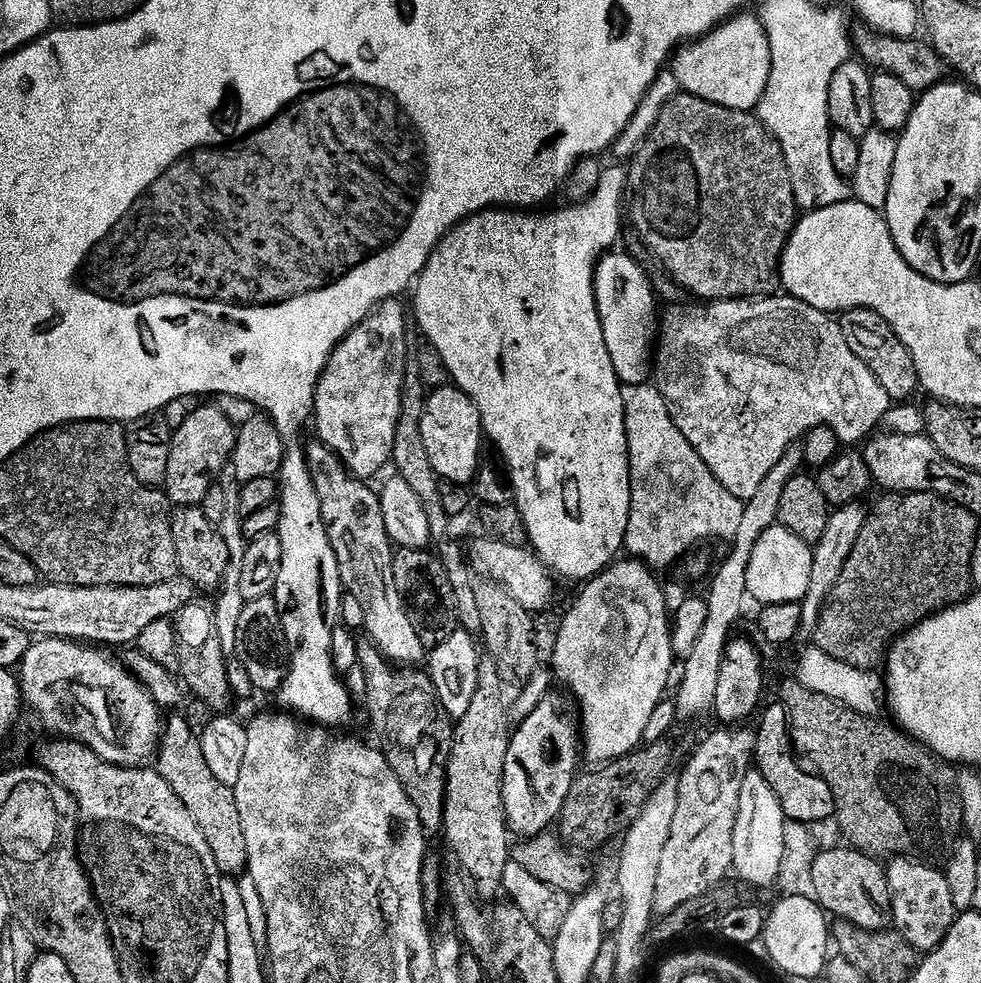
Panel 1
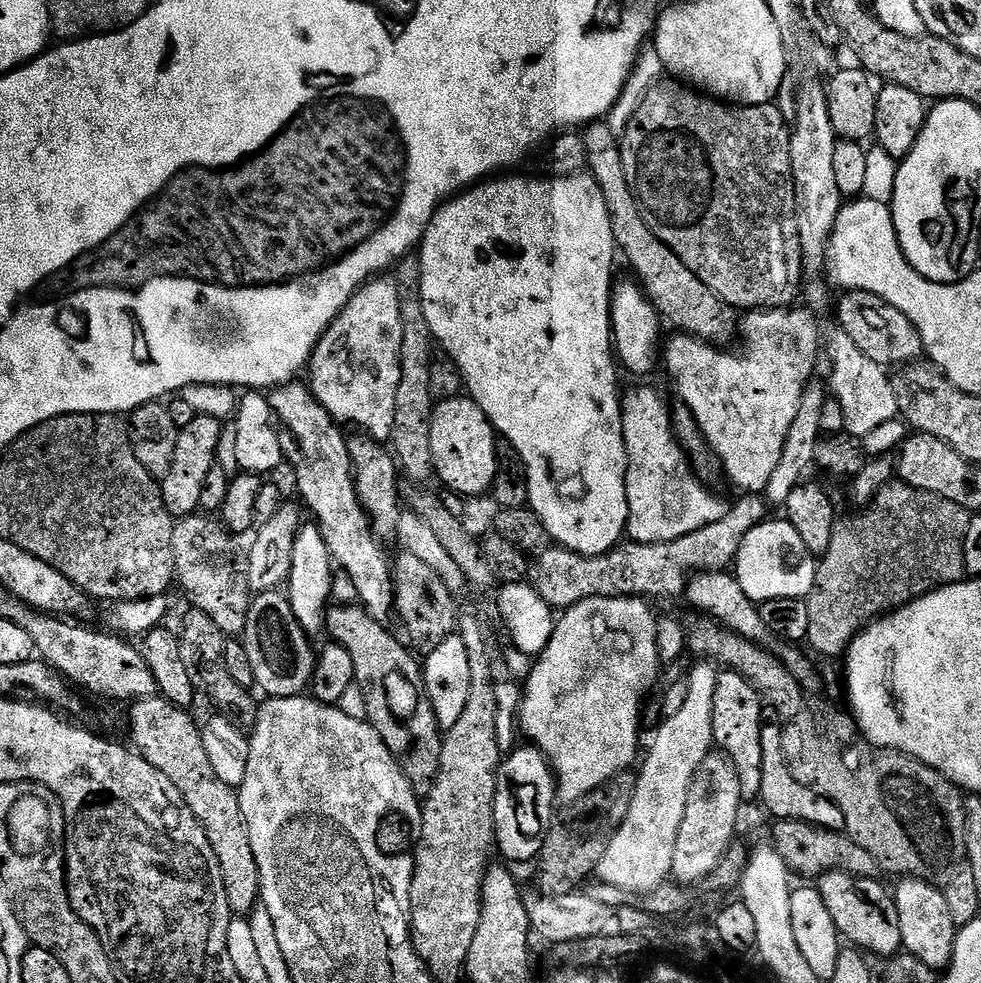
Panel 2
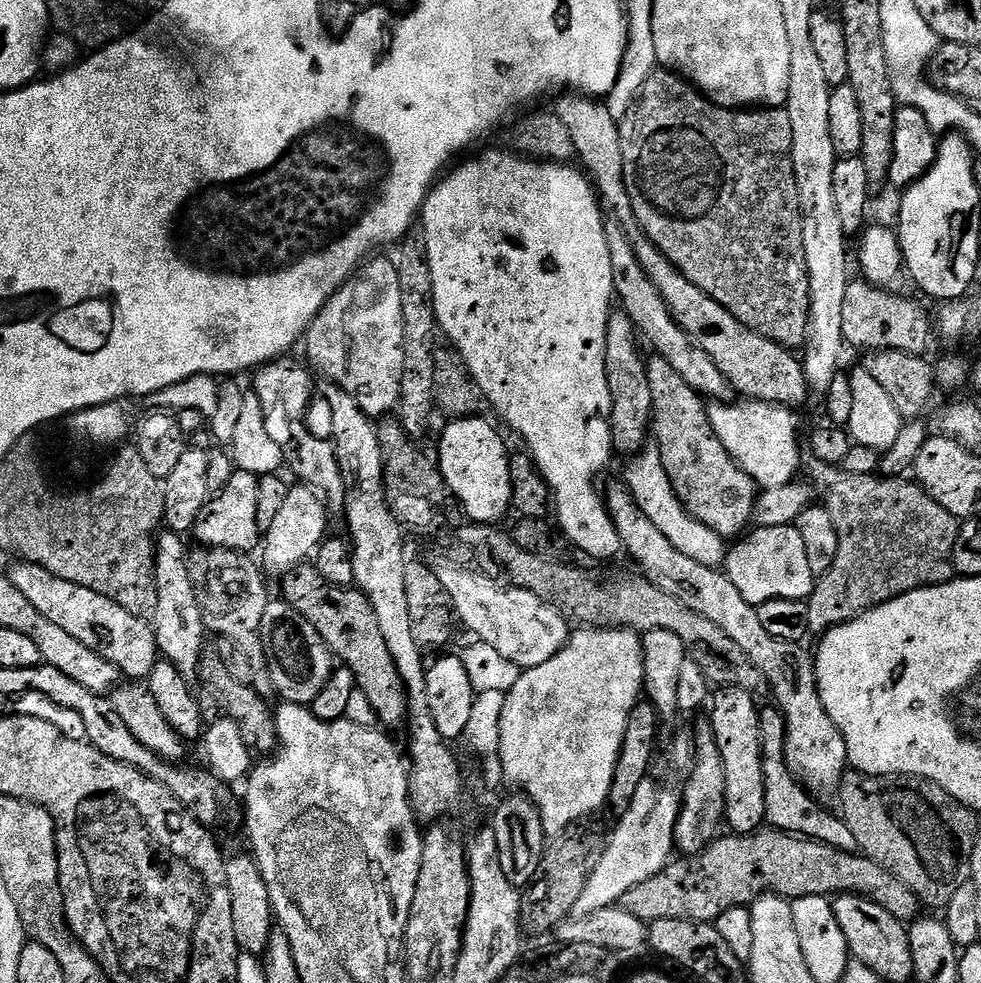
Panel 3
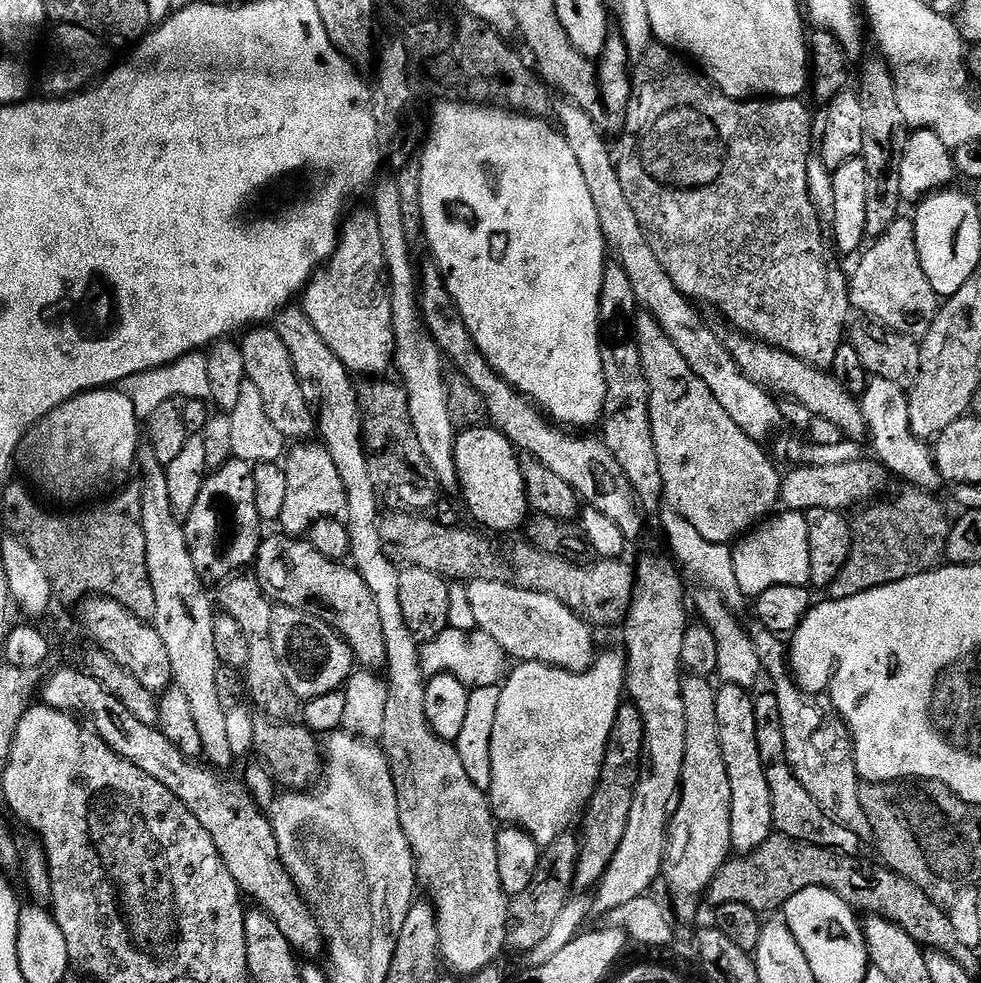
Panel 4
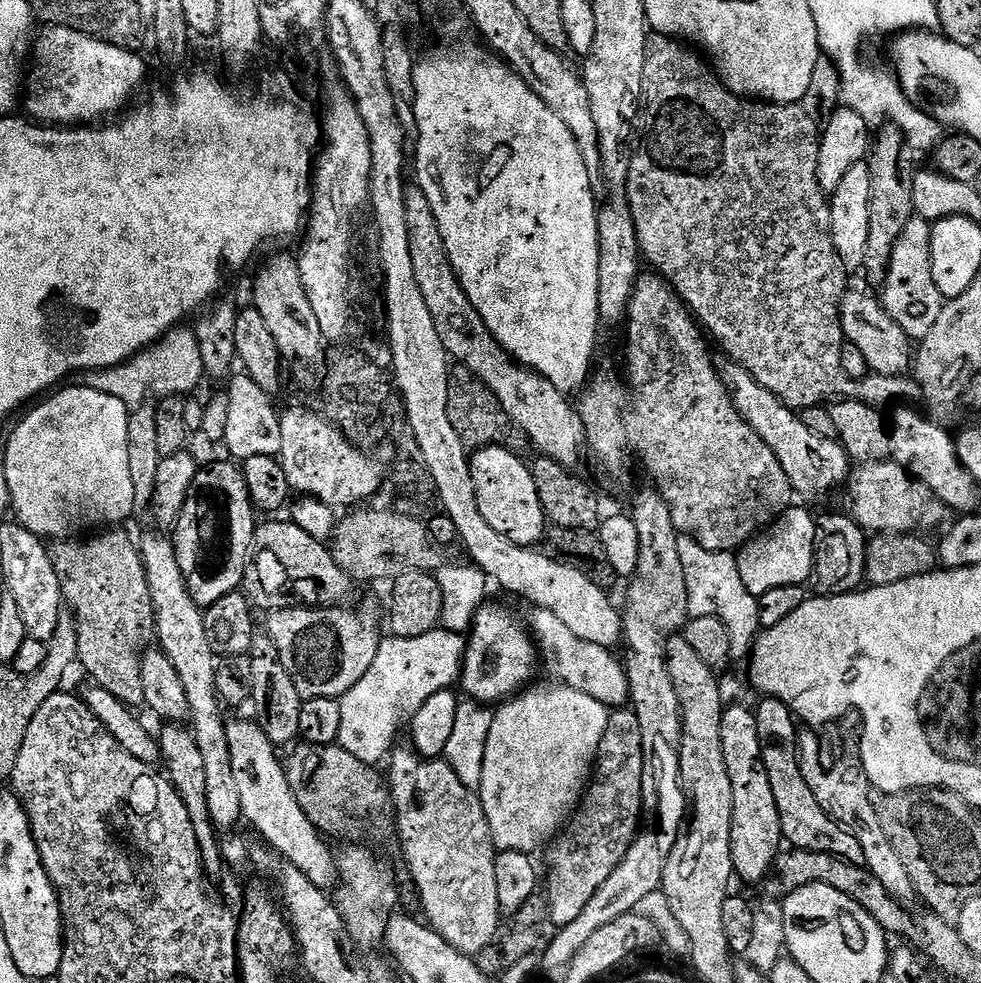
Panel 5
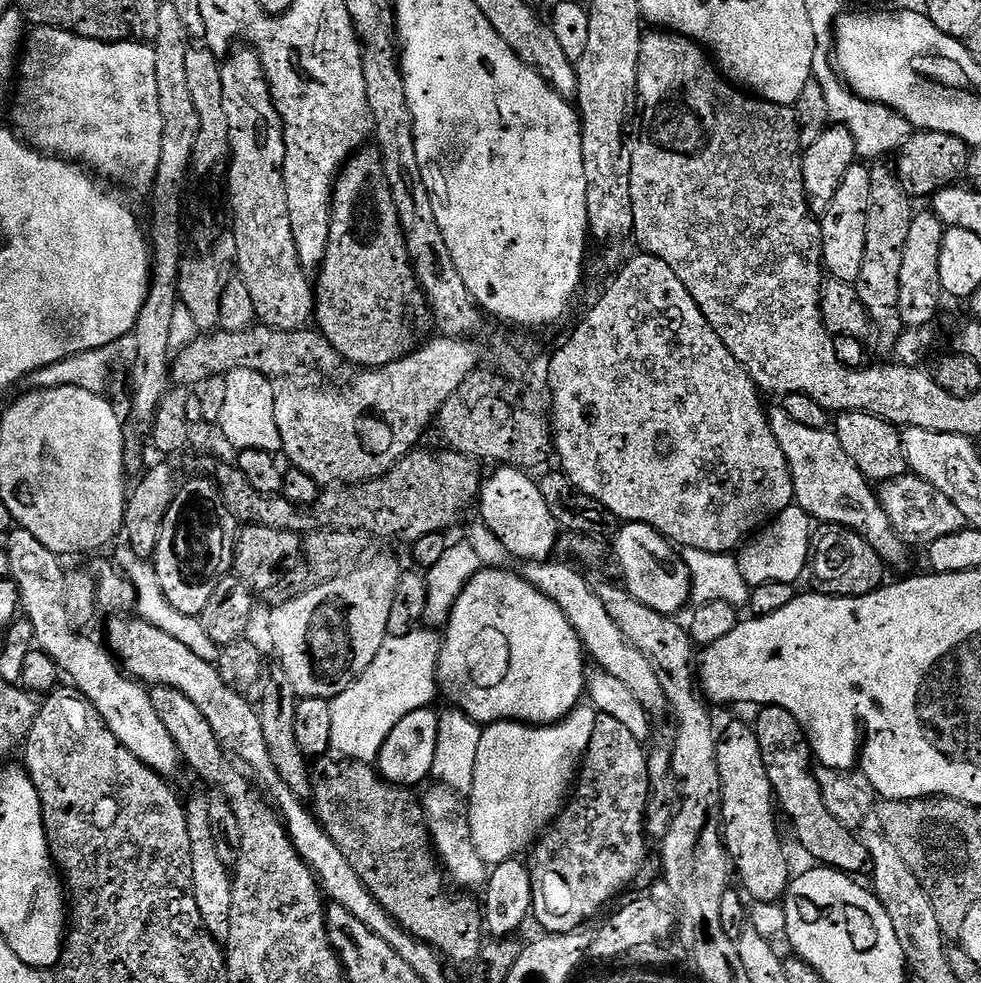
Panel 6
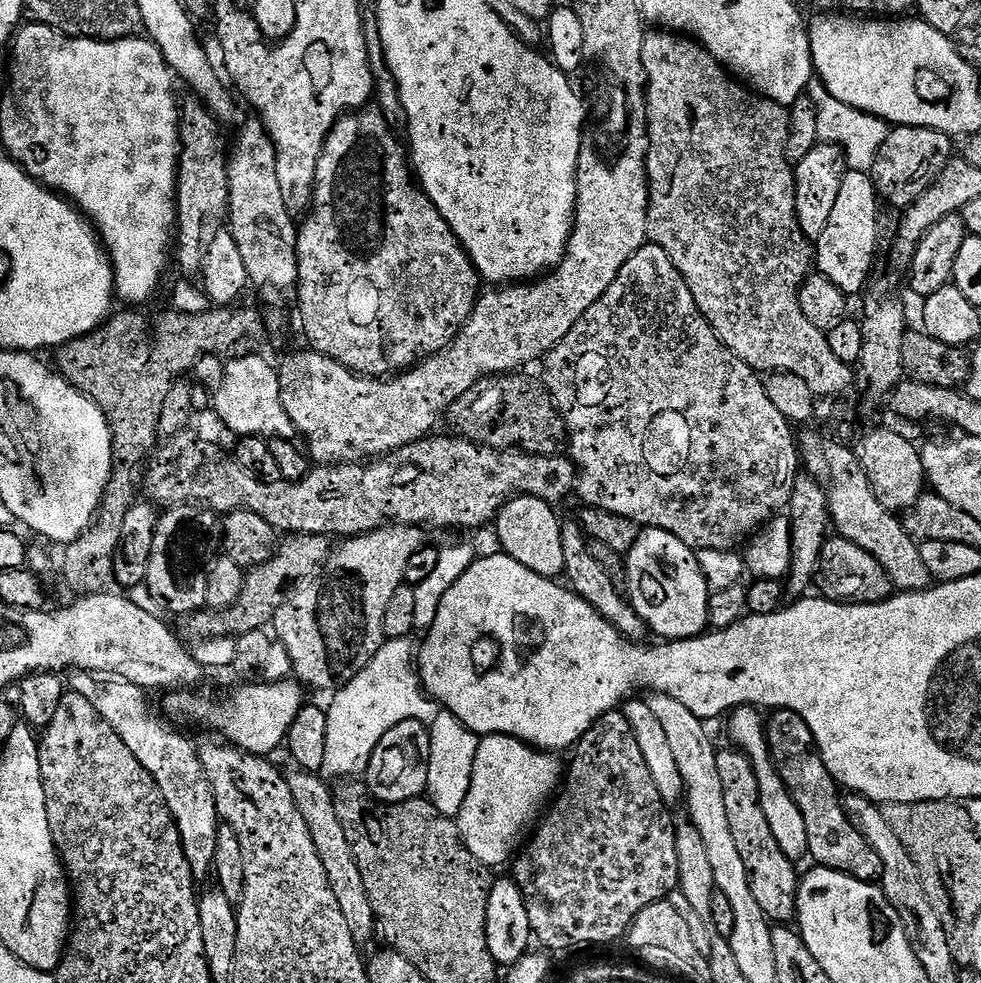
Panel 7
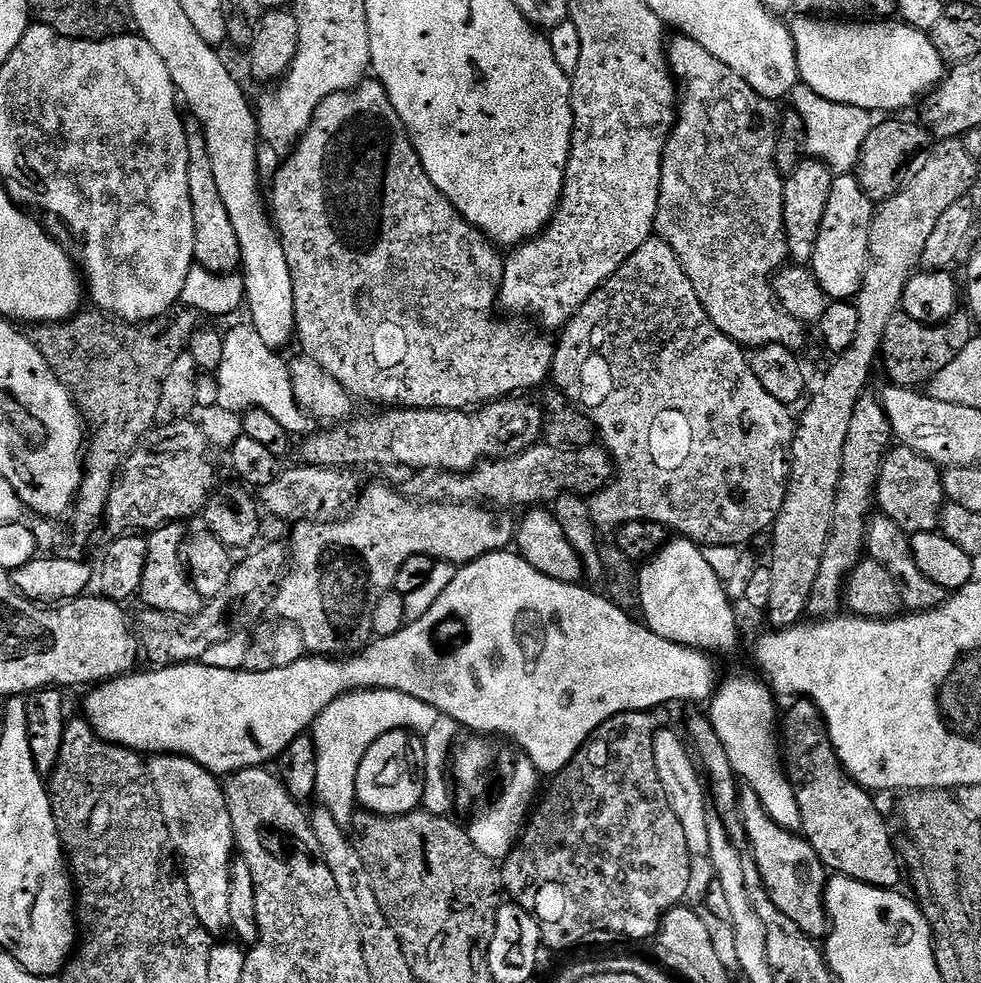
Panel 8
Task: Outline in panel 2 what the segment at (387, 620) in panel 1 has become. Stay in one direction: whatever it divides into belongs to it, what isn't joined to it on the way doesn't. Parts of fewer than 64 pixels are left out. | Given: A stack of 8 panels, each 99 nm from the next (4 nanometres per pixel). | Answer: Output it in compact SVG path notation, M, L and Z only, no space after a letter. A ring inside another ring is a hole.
M300 382L273 391L270 403L283 431L288 431L296 439L292 445L287 445L286 460L296 471L296 488L304 499L303 507L312 511L311 519L320 529L335 567L354 582L354 590L358 590L358 601L364 611L377 623L387 625L391 616L393 619L396 606L396 593L392 586L393 565L390 556L388 560L384 553L385 545L372 535L372 524L360 505L349 441L344 441L341 427Z

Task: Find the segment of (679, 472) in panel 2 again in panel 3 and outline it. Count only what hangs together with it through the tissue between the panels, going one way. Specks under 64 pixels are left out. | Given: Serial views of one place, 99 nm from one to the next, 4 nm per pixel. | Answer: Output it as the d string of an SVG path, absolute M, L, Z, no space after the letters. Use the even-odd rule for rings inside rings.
M644 446L627 461L629 462L628 480L626 479L628 491L631 492L642 512L658 526L658 530L662 530L662 534L666 534L666 538L670 538L670 542L679 552L706 566L719 569L726 560L725 537L710 530L686 511L682 501L676 497L674 486L666 474L666 466L662 466L659 447L651 447Z

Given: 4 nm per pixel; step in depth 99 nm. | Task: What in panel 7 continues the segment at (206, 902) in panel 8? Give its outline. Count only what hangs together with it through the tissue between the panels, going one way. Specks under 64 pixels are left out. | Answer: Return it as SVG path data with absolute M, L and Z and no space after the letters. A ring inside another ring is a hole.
M83 670L75 671L69 677L69 689L82 694L90 706L102 714L114 732L129 747L134 758L142 763L158 782L162 798L178 826L180 841L190 862L193 877L201 878L213 871L215 846L218 843L218 832L222 825L220 815L214 802L214 794L206 774L202 770L199 749L180 733L168 728L158 714L154 714L147 696L147 691L128 680L105 678Z

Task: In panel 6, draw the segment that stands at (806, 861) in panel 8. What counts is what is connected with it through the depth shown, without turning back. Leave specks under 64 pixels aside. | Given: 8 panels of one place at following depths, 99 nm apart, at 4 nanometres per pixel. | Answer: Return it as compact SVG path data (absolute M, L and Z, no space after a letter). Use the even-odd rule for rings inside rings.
M751 723L730 725L724 737L722 734L716 741L716 758L722 835L731 867L735 875L736 872L740 875L739 887L749 901L757 900L760 904L783 901L790 883L788 860L784 857L780 832L776 829L778 812L774 807L770 778L766 774L766 762L762 762L755 727Z

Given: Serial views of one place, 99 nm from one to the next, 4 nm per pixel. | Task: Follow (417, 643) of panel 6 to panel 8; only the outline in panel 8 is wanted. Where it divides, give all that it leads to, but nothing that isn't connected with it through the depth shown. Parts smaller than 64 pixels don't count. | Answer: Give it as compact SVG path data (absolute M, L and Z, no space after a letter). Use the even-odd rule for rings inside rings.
M361 688L357 692L346 692L339 696L322 714L310 729L312 740L318 750L318 786L315 799L334 816L334 822L351 825L352 815L358 810L356 779L358 766L366 758L366 750L382 738L382 734L409 731L425 734L433 729L434 722L441 716L434 706L410 698L398 690L385 688Z

